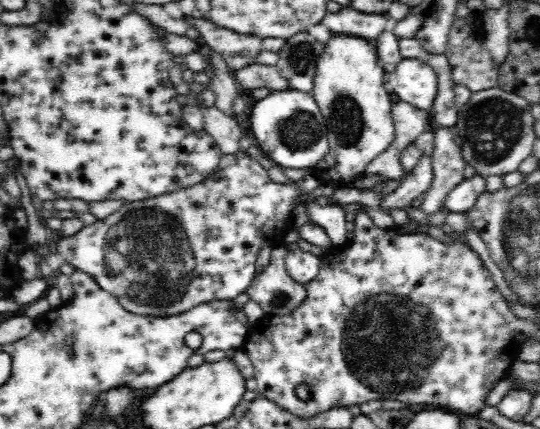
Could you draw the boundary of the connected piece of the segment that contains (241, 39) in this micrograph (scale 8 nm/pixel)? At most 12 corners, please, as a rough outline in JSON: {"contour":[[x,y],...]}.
{"contour":[[186,16],[230,70],[256,64],[260,36]]}

